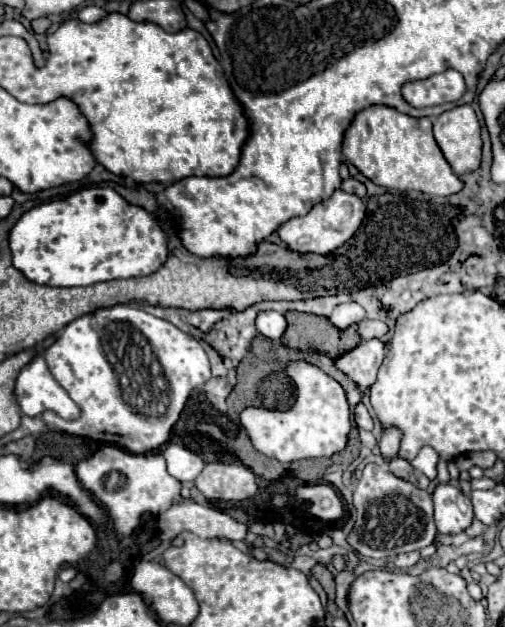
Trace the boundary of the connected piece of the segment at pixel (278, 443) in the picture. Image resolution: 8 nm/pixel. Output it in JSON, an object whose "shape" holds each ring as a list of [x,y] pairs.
{"shape":[[[291,362],[285,370],[297,386],[295,406],[289,410],[245,408],[241,424],[247,430],[255,450],[279,462],[331,456],[345,448],[351,430],[351,410],[339,382],[307,362]]]}

